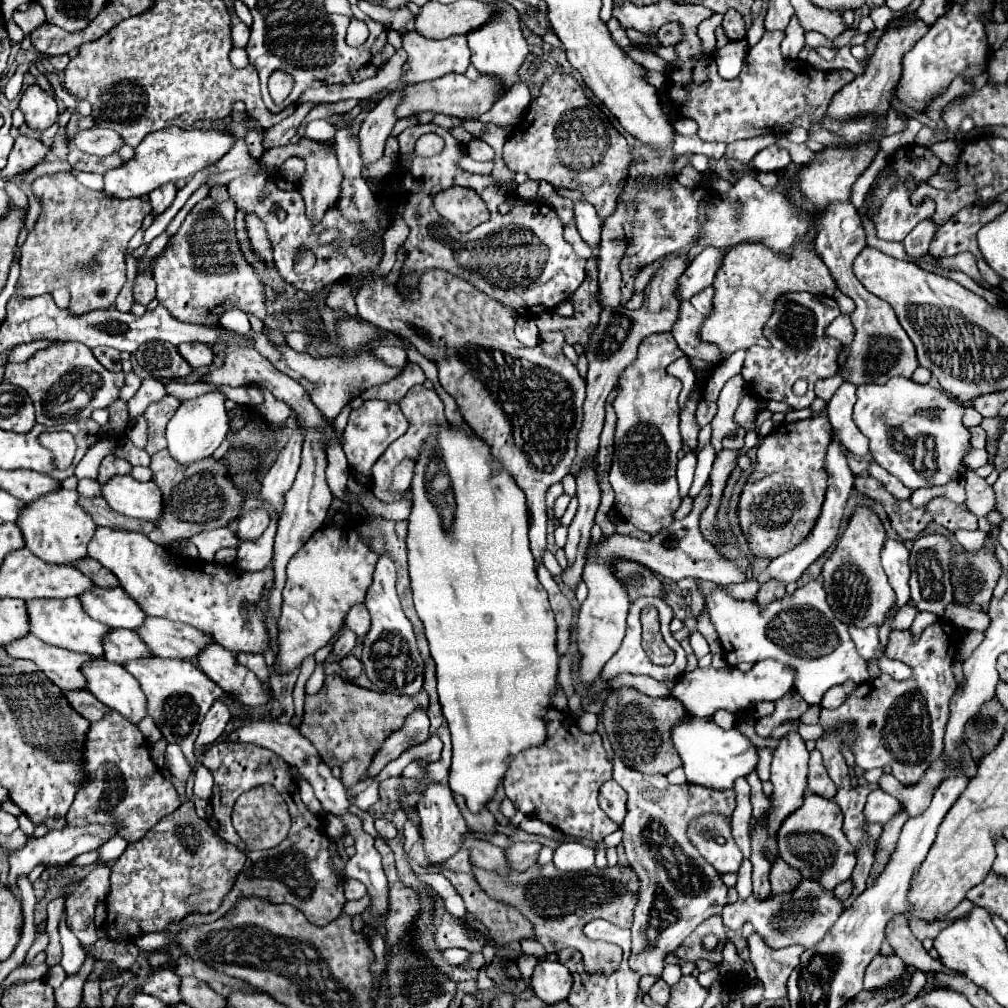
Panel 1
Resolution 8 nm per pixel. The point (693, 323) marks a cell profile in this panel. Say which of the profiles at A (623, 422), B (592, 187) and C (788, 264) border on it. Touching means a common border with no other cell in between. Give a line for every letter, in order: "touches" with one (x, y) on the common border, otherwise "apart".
A: touches (676, 343)
B: apart
C: touches (704, 323)

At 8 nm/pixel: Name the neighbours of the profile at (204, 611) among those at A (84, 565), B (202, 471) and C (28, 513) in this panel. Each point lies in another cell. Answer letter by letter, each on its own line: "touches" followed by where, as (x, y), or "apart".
A: touches (105, 568)
B: touches (134, 532)
C: touches (90, 540)

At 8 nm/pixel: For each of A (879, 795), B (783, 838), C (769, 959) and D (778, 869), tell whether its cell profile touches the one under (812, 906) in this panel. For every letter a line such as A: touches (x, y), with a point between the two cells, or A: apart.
A: apart
B: touches (819, 881)
C: touches (776, 949)
D: touches (789, 890)

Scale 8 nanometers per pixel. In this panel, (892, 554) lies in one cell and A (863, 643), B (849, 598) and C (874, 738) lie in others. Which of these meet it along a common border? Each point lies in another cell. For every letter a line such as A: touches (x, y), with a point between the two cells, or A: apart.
A: touches (878, 635)
B: touches (888, 582)
C: touches (888, 642)

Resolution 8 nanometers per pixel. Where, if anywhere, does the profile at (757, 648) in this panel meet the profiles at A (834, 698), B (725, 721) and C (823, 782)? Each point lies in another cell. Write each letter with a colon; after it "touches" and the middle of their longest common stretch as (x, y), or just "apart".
A: touches (836, 685)
B: apart
C: apart

